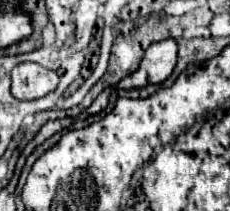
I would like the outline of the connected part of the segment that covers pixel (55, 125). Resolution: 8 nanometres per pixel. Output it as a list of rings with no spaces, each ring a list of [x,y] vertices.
[[[60,118],[60,120],[50,120],[50,122],[46,122],[46,124],[40,128],[40,132],[34,136],[34,140],[30,140],[30,144],[28,144],[28,146],[26,146],[26,150],[22,152],[22,156],[20,156],[20,162],[18,162],[18,164],[22,166],[22,164],[24,164],[22,160],[24,160],[24,158],[26,158],[26,156],[28,156],[28,154],[30,154],[30,152],[40,144],[40,142],[44,142],[44,140],[46,140],[46,138],[50,138],[52,134],[56,134],[56,132],[60,132],[60,130],[64,130],[64,128],[68,128],[68,126],[70,126],[70,122],[72,122],[70,118]]]

